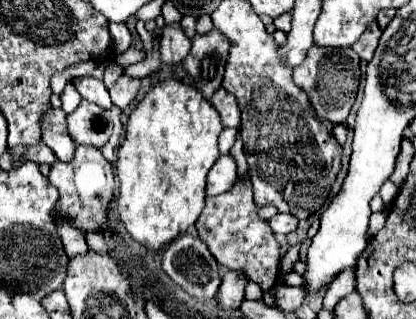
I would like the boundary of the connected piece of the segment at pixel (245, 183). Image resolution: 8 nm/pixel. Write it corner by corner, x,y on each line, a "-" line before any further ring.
245,176
237,178
237,184
221,196
207,198
205,208
195,224
201,240
207,242
211,254
217,262
229,270
241,272
245,278
257,282
261,290
271,290
277,284
279,266
281,266
281,246
275,240
269,220
259,218
259,206
253,200
251,180

